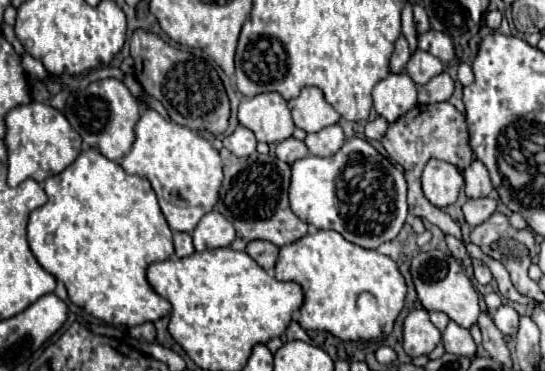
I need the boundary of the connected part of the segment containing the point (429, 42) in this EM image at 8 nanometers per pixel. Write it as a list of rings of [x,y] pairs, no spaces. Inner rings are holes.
[[[429,30],[429,32],[419,34],[417,46],[419,46],[419,50],[427,50],[429,54],[437,56],[441,62],[449,62],[455,56],[451,38],[445,36],[443,32],[437,32],[437,30]]]

